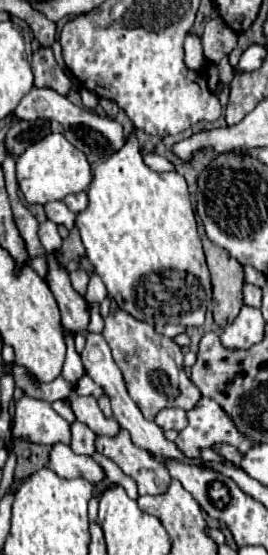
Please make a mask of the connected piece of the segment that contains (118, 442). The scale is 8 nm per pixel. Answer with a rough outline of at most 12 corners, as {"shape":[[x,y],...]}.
{"shape":[[126,429],[98,435],[96,451],[138,483],[140,495],[166,491],[166,467],[136,447]]}

